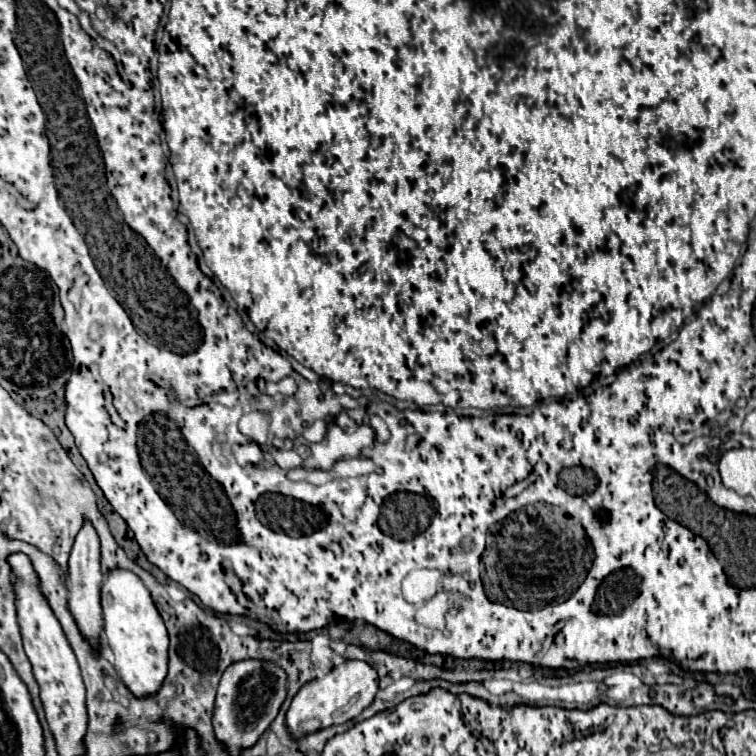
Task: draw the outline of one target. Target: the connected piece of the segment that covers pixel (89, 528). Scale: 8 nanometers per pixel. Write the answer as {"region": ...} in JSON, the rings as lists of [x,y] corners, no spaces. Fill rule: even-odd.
{"region":[[[83,520],[83,526],[75,538],[75,544],[73,544],[71,556],[69,556],[69,610],[75,616],[79,630],[95,646],[99,646],[99,638],[101,638],[101,630],[103,630],[101,604],[99,604],[99,584],[101,584],[99,538],[97,538],[97,532],[93,530],[93,524],[89,520]]]}

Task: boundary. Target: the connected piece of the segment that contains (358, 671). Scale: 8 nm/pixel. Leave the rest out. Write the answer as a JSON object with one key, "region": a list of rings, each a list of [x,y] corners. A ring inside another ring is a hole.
{"region":[[[345,660],[343,664],[333,666],[325,676],[315,678],[301,686],[301,690],[295,694],[295,698],[287,710],[285,724],[295,738],[299,738],[307,732],[313,732],[313,730],[343,724],[351,718],[359,716],[361,710],[367,708],[375,700],[377,692],[379,692],[379,676],[377,676],[375,668],[363,660]],[[355,696],[359,696],[359,700],[355,704],[351,704],[351,698],[355,698]]]}

